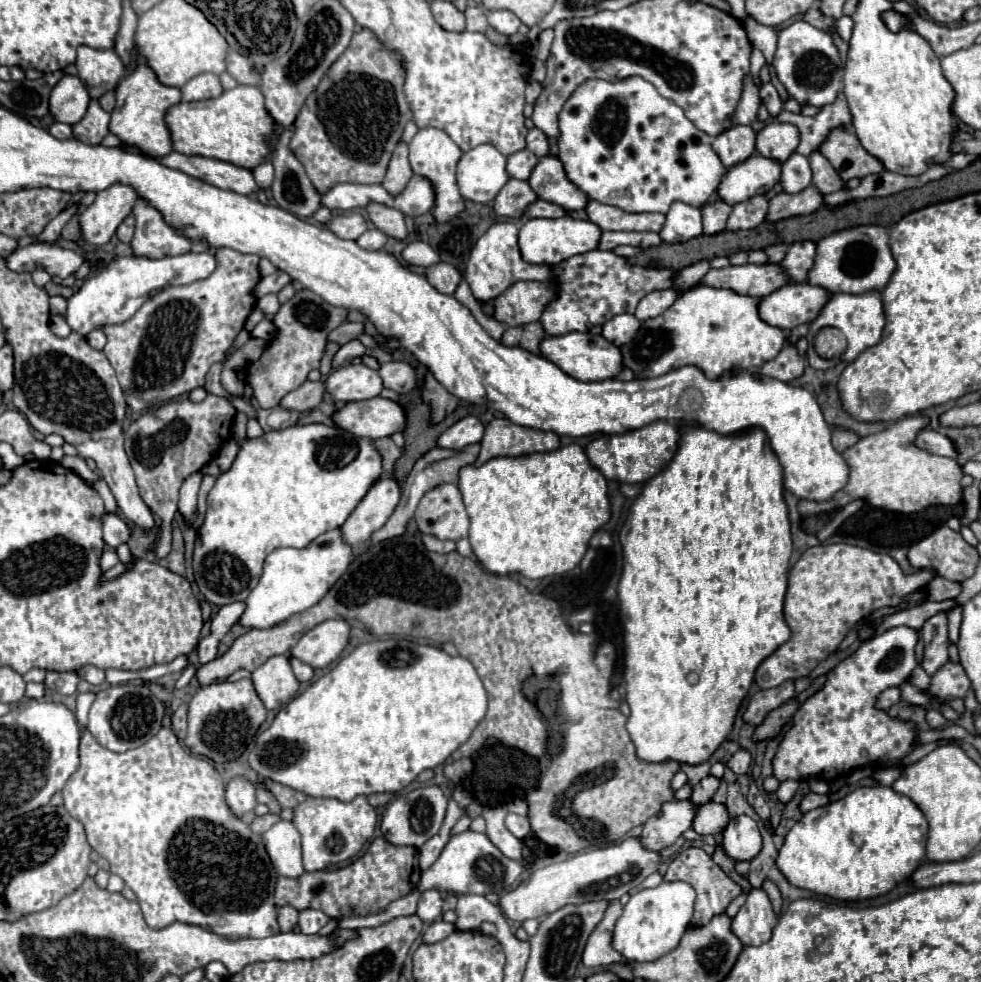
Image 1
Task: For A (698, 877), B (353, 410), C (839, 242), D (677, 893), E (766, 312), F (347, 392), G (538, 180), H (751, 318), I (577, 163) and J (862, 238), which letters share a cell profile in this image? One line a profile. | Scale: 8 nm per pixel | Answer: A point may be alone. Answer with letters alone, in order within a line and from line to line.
A
B
C J
D
E
F
G
H
I

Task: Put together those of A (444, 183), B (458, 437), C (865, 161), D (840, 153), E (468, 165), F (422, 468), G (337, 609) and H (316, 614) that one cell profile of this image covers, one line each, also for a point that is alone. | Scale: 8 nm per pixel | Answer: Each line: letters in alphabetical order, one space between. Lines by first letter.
A
B
C D
E
F
G H

